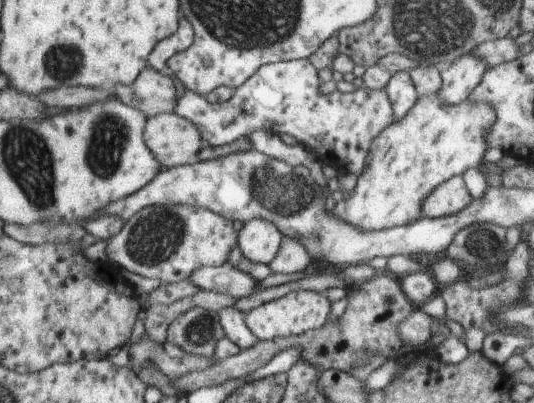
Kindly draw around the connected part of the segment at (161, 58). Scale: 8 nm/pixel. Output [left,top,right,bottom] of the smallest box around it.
[150,18,196,72]

